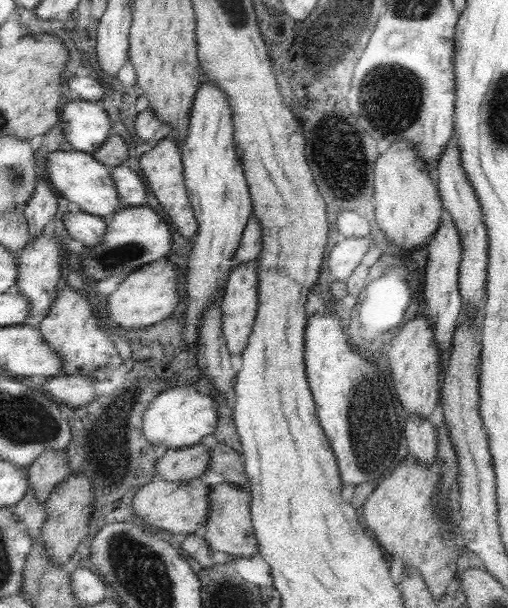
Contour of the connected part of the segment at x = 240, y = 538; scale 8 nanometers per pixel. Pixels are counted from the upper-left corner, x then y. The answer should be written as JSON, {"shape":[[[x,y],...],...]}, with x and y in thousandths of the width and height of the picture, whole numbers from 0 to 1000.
{"shape":[[[429,794],[415,799],[409,809],[409,844],[404,857],[400,887],[413,910],[439,908],[457,916],[494,918],[506,908],[506,891],[498,885],[492,860],[492,816],[486,808],[472,808],[470,799]]]}

